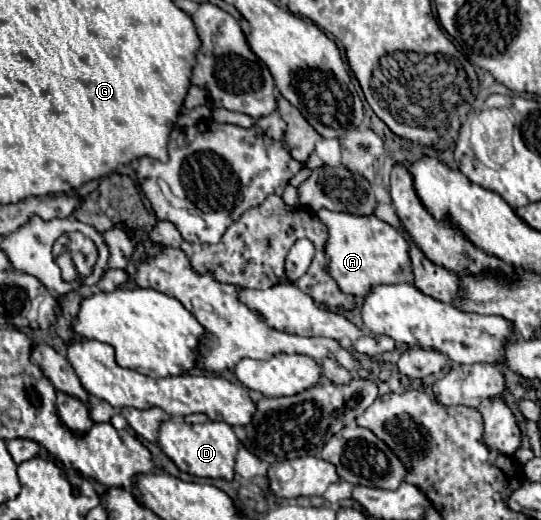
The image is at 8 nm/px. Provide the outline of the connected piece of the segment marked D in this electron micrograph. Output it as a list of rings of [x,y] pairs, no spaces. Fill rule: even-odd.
[[[166,420],[160,424],[158,444],[162,452],[176,462],[182,472],[200,476],[200,478],[234,478],[234,458],[238,452],[238,438],[226,422],[204,422],[204,424],[186,424]]]

